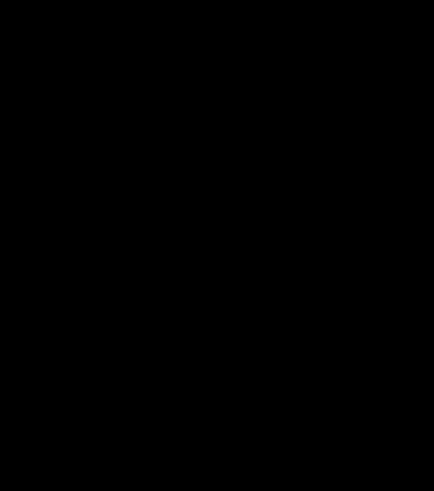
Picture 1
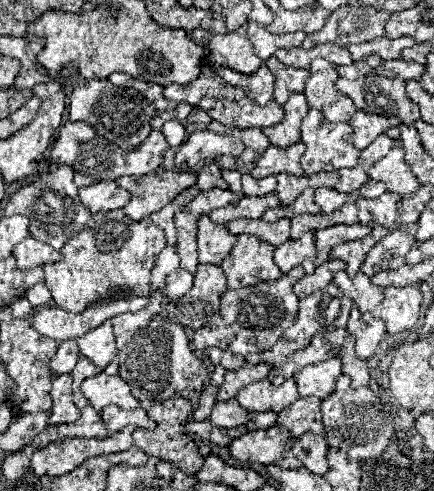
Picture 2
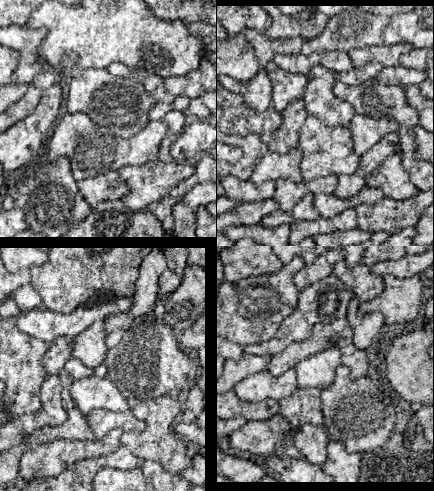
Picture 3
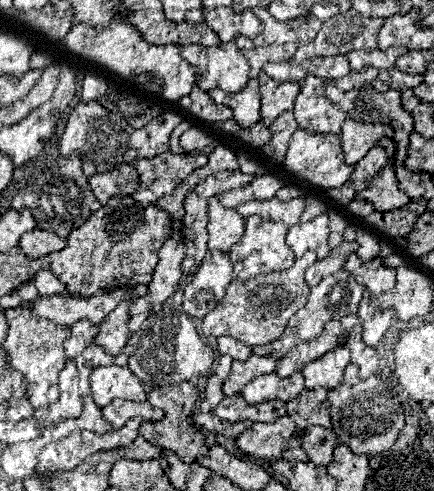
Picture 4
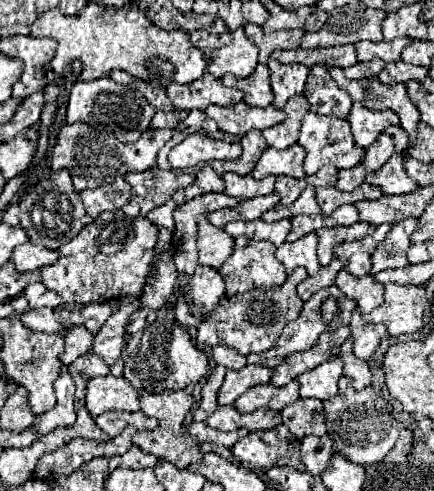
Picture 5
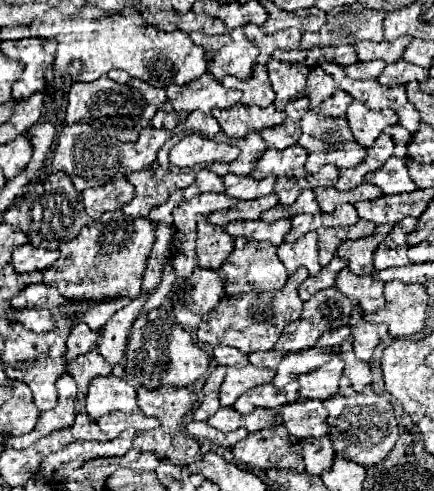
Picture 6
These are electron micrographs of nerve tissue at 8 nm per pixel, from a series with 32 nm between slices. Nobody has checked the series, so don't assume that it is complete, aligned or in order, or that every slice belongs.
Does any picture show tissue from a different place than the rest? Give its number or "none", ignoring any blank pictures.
none

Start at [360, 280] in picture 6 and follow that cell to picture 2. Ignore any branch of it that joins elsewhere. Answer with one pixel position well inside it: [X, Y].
[360, 289]

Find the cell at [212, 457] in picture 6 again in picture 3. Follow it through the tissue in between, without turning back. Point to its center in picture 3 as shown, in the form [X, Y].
[246, 473]

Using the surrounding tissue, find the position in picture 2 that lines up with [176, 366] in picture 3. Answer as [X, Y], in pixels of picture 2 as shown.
[188, 364]

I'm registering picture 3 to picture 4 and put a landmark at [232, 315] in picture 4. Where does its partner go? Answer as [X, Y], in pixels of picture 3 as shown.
[225, 315]

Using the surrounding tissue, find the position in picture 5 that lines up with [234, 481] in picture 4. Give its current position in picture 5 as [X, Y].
[229, 488]

